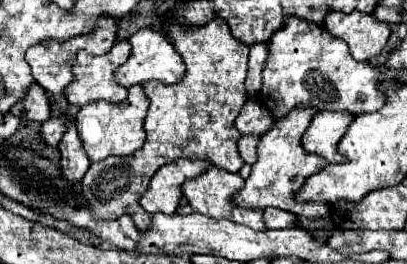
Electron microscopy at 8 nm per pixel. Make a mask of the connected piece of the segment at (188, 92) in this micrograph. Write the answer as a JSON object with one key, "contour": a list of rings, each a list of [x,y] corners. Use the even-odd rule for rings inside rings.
{"contour":[[[214,19],[198,29],[182,29],[170,21],[166,23],[166,33],[186,63],[184,79],[176,85],[164,85],[160,81],[144,83],[150,99],[150,109],[144,119],[144,147],[128,157],[108,157],[92,163],[80,189],[96,221],[112,221],[130,215],[136,229],[142,233],[152,225],[152,215],[144,211],[138,201],[148,189],[150,177],[162,165],[182,157],[208,159],[230,173],[238,173],[244,165],[236,149],[240,133],[234,127],[234,119],[246,101],[244,79],[248,71],[248,45],[234,39],[222,19]]]}

